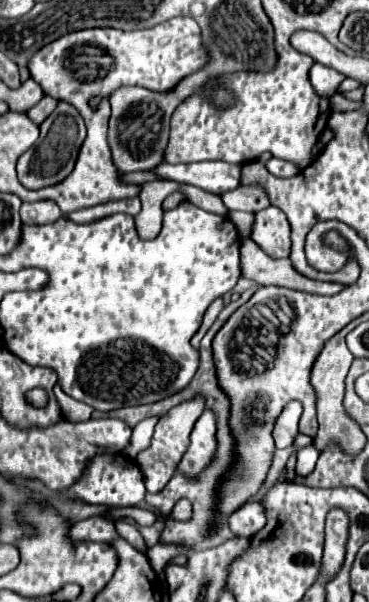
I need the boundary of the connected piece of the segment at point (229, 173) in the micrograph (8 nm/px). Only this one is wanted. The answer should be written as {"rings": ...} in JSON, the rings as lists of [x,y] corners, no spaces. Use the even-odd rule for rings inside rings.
{"rings":[[[202,161],[202,163],[188,163],[188,165],[164,163],[156,167],[156,173],[166,179],[196,185],[210,193],[222,195],[240,185],[240,169],[242,169],[240,165],[232,165],[224,161]]]}

